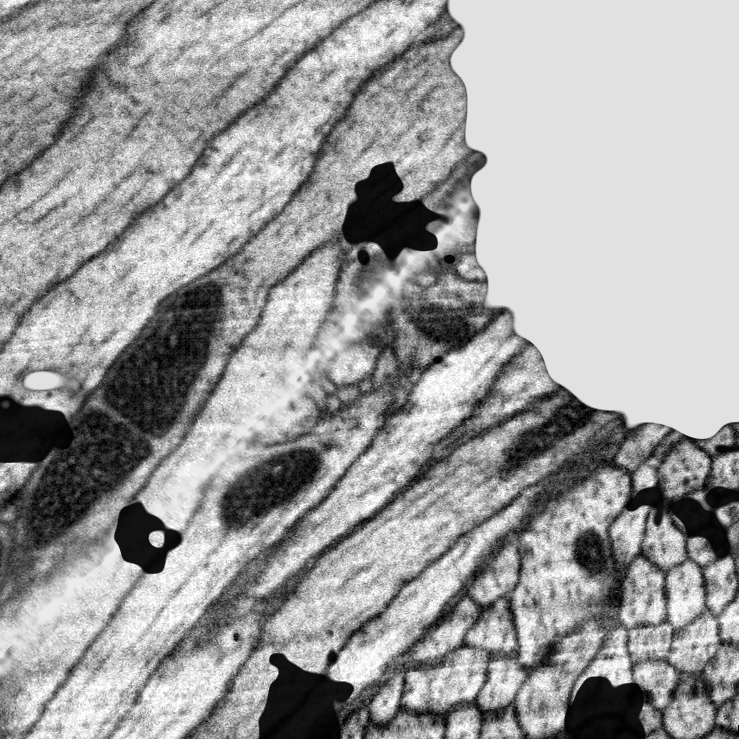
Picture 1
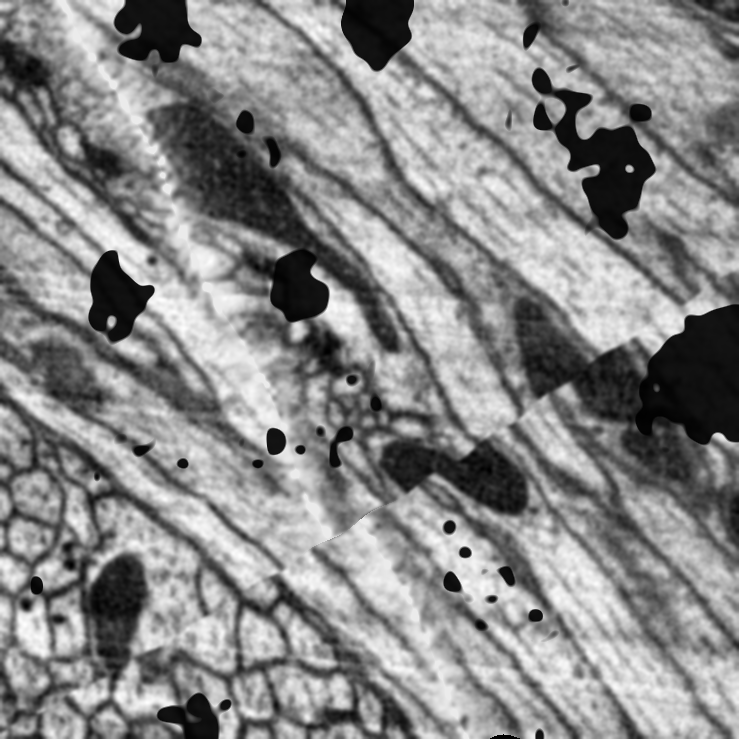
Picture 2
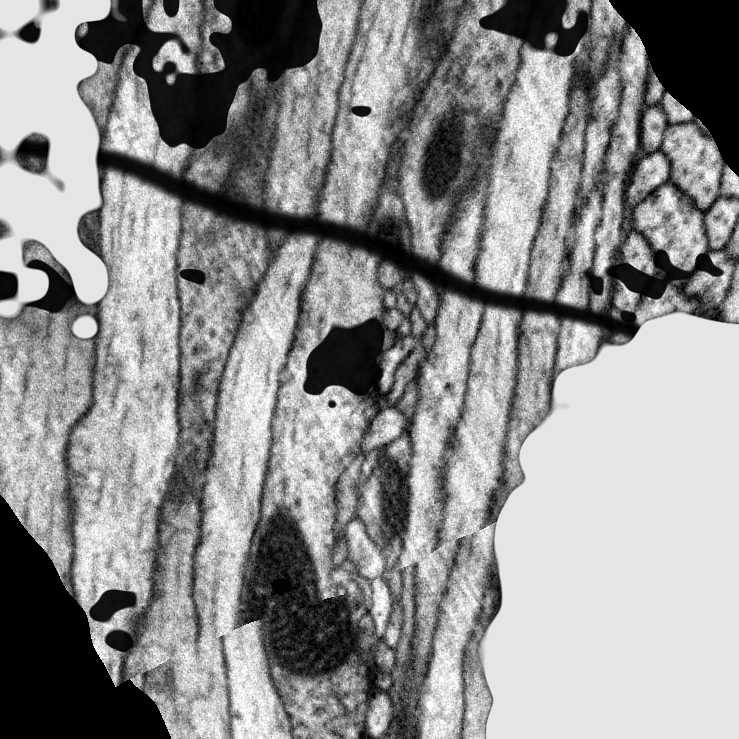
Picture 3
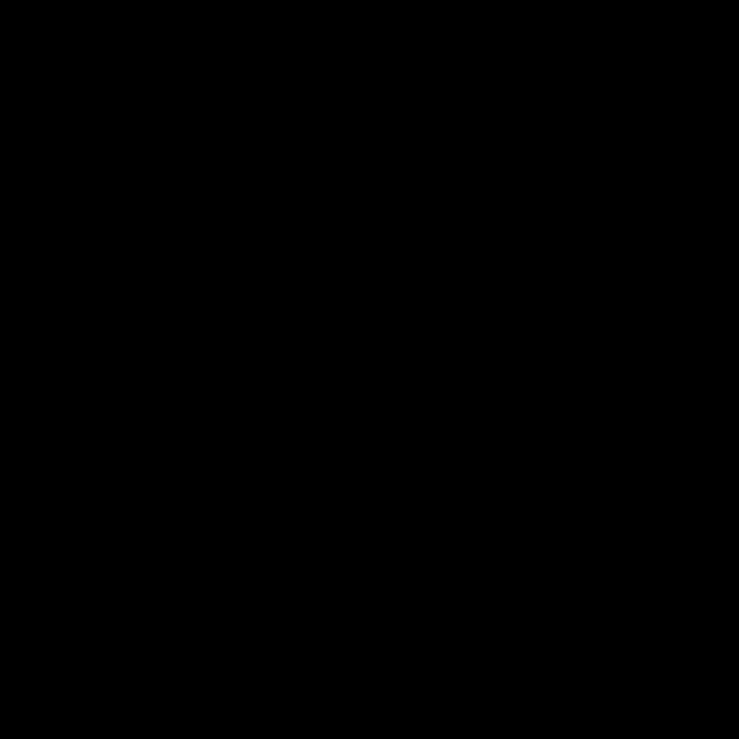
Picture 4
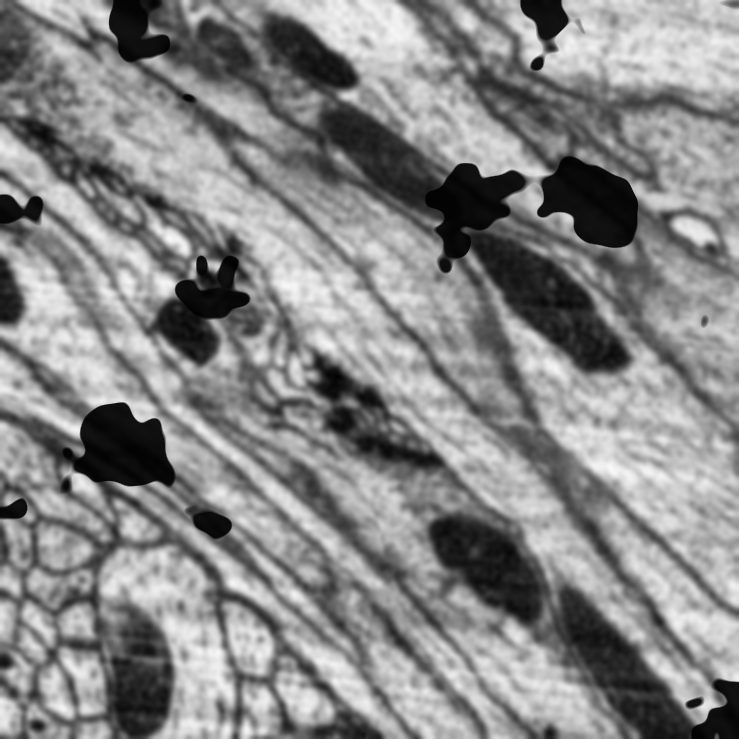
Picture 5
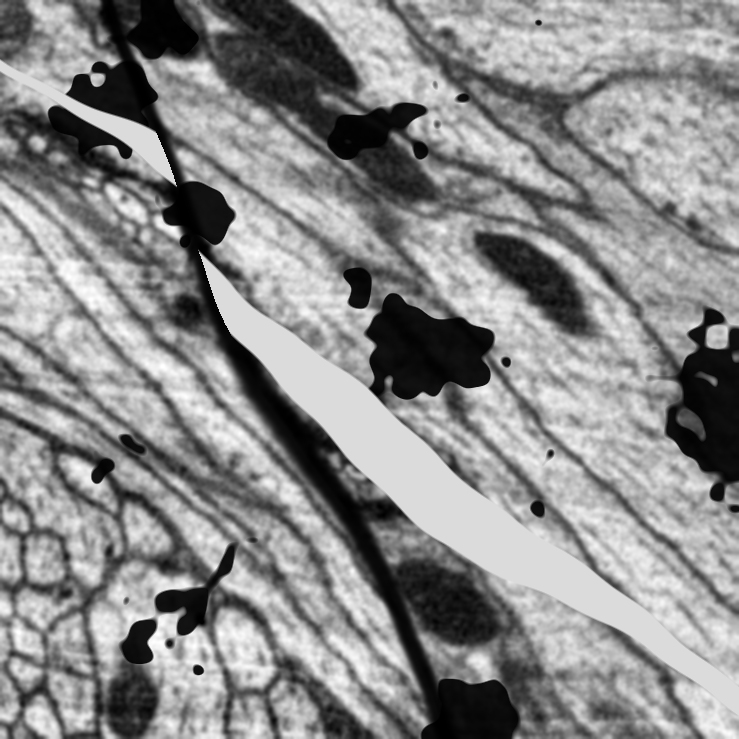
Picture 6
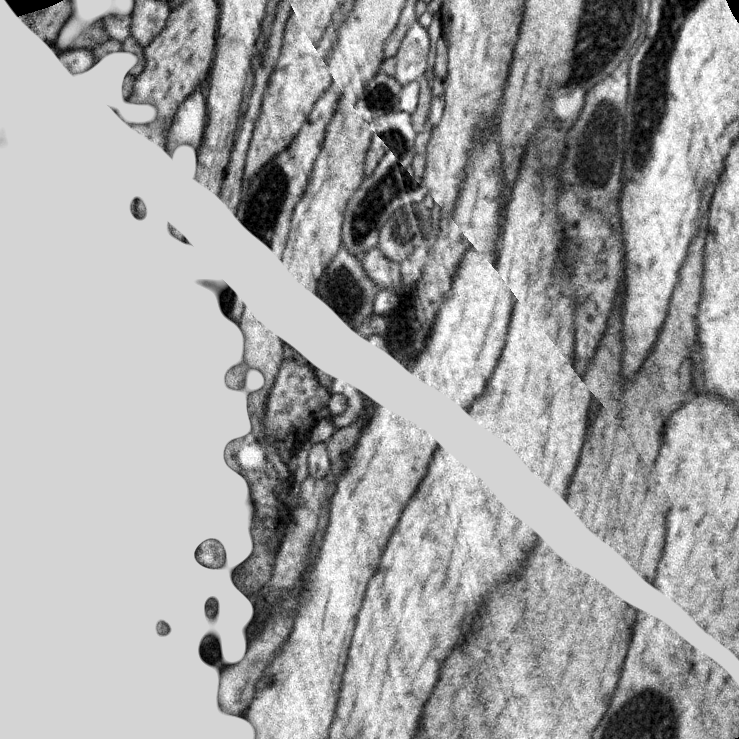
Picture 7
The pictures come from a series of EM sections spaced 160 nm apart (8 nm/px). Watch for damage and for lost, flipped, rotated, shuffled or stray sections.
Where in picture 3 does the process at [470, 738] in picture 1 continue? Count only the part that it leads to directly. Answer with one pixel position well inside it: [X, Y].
[719, 217]

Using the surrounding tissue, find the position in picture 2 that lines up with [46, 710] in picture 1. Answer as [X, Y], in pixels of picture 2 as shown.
[696, 686]

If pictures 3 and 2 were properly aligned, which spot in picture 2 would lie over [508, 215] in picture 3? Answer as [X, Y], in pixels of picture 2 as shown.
[425, 586]

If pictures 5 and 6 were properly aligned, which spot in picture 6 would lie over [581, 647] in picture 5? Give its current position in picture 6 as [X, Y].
[560, 682]

